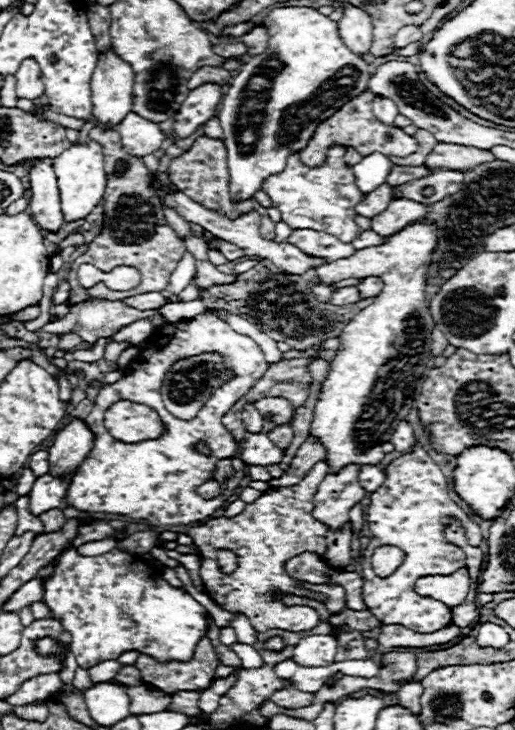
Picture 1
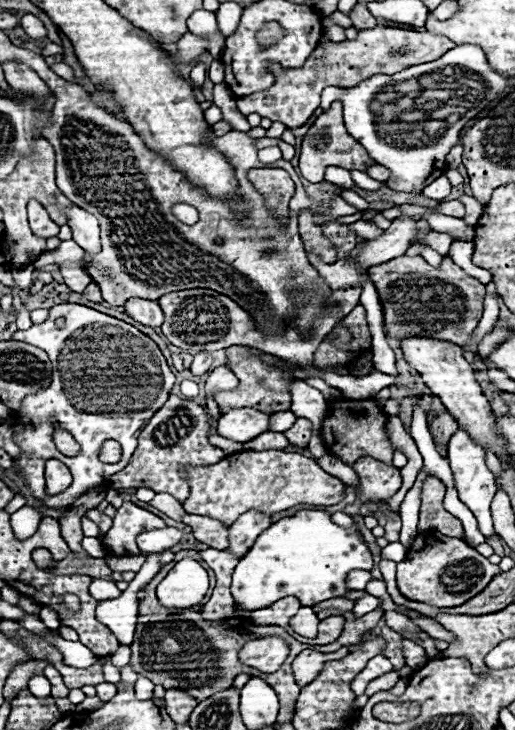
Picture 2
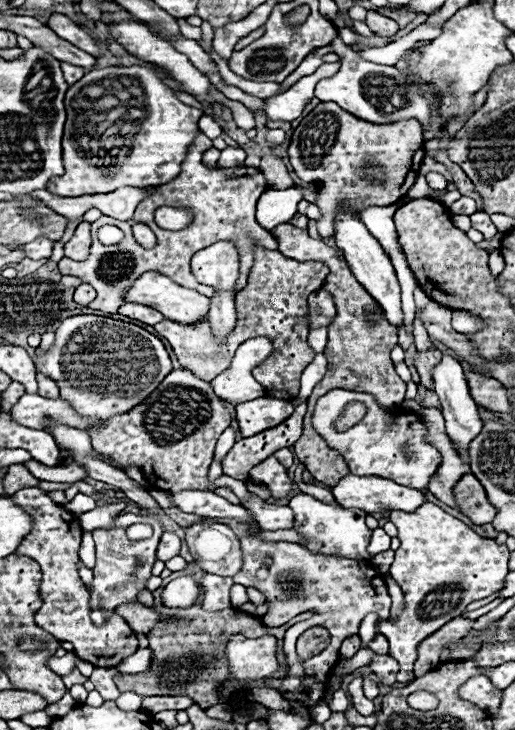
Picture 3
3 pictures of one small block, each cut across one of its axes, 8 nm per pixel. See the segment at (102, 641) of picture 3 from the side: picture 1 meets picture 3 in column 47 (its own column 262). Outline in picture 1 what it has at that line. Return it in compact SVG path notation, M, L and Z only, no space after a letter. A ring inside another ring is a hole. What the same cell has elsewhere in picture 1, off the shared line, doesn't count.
M318 462L302 480L298 486L294 488L268 488L258 500L254 500L252 504L246 504L244 512L238 514L236 518L212 518L202 526L192 526L186 534L194 540L194 546L198 548L198 554L202 558L202 566L200 566L200 578L202 584L206 588L206 594L220 604L222 608L230 610L230 612L240 612L246 614L252 628L256 632L264 632L264 630L274 629L272 626L272 614L276 612L276 606L280 608L283 604L281 597L284 594L296 594L296 596L308 596L314 600L320 600L326 604L326 608L336 614L344 608L344 588L332 586L332 584L306 584L302 580L294 580L286 574L284 564L286 560L302 554L302 552L314 552L316 556L324 556L326 552L326 530L328 526L320 524L318 520L312 518L312 508L314 508L314 494L318 490L318 484L324 480L324 476L328 474L328 466L326 462ZM216 548L226 548L232 550L238 558L238 568L232 574L222 574L216 562Z

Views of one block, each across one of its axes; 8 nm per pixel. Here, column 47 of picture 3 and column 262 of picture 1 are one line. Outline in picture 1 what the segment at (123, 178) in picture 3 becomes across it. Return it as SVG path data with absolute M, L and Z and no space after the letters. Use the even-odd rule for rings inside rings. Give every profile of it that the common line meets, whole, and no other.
M340 146L328 150L328 160L320 168L304 166L298 154L290 156L286 170L278 176L270 176L262 190L270 196L272 206L282 212L282 220L292 228L322 228L322 232L330 232L346 242L352 242L362 232L354 222L358 216L354 208L366 194L356 186L352 168L344 164L344 148Z

